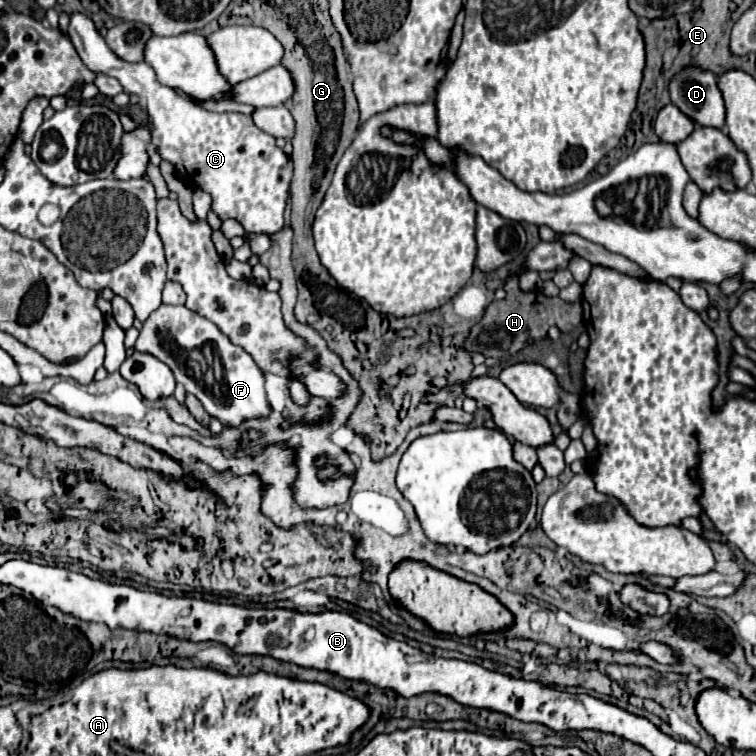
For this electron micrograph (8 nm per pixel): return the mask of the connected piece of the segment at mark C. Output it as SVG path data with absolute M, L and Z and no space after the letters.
M72 14L70 16L70 28L68 28L70 40L80 56L80 60L86 64L88 70L92 72L102 72L112 78L116 78L124 90L136 94L144 108L148 110L152 118L152 144L156 146L156 152L160 154L162 160L170 162L178 176L192 188L200 188L212 196L212 212L220 216L220 220L234 218L242 224L246 232L266 232L274 234L280 232L284 226L284 210L286 202L290 196L290 182L292 182L292 158L276 146L274 136L262 132L260 128L254 128L254 122L250 120L248 114L240 112L208 112L202 110L200 106L180 98L172 88L158 84L154 70L146 62L138 64L126 64L124 60L118 60L110 48L106 48L104 38L98 34L94 28L94 22L86 14Z

